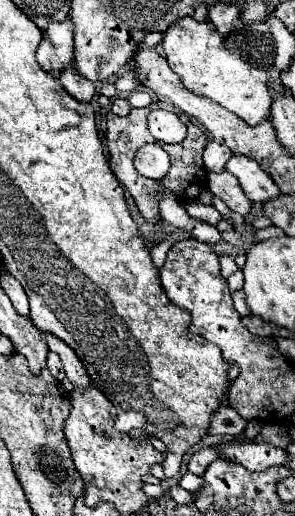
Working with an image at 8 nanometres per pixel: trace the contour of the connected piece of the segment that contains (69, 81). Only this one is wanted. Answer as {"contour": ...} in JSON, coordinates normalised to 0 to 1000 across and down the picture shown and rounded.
{"contour":[[[247,120],[207,136],[200,155],[214,171],[275,198],[302,198],[322,182],[322,163],[308,155],[288,155],[288,147],[275,147],[268,140],[247,140]]]}

